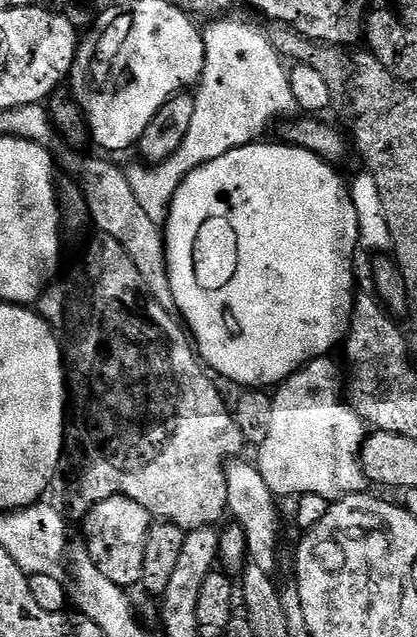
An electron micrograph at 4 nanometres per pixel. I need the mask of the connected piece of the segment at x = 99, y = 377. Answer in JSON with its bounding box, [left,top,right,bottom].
[35,235,246,531]

